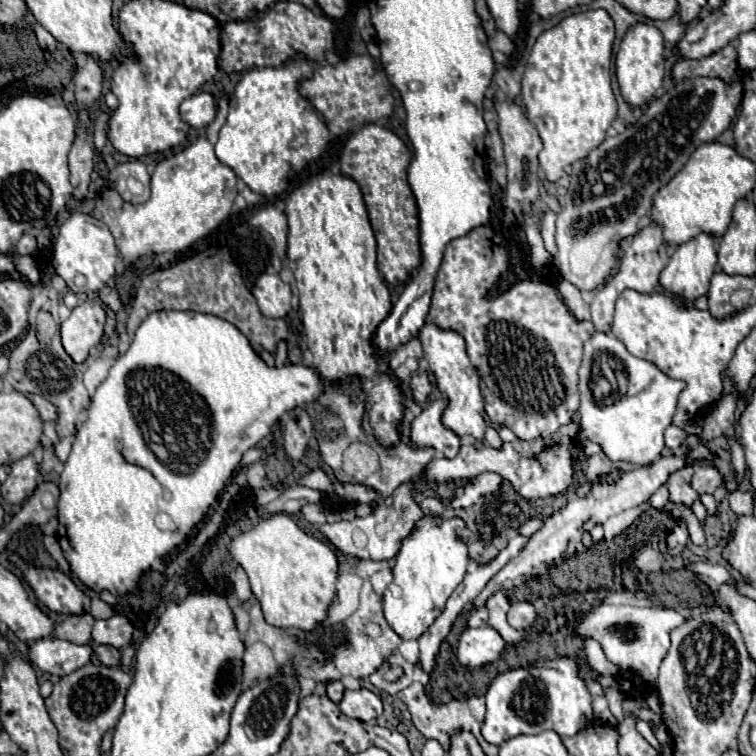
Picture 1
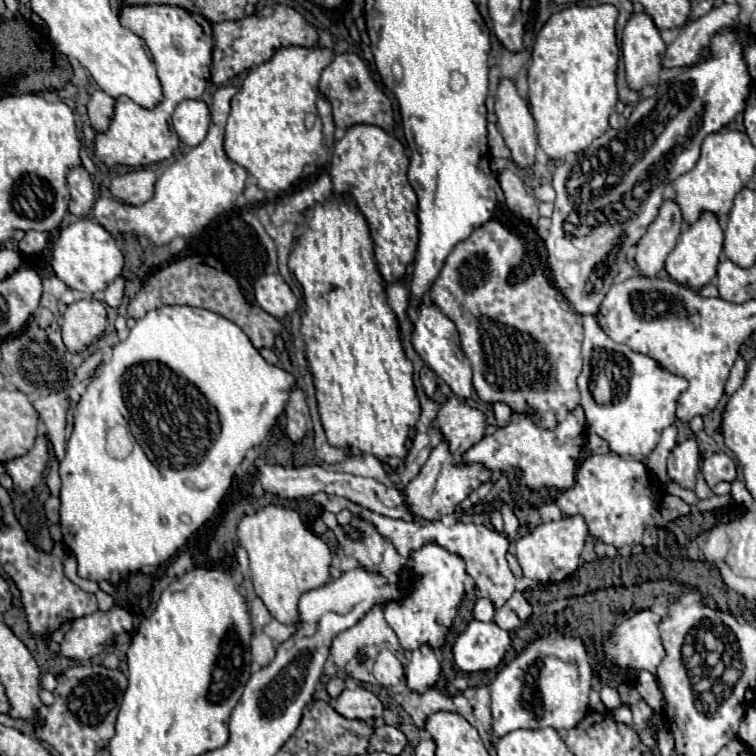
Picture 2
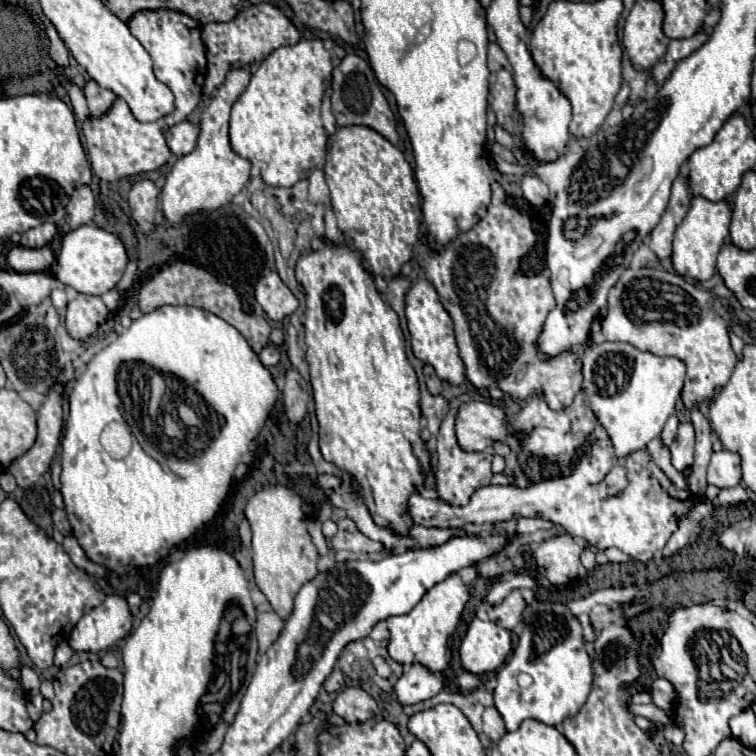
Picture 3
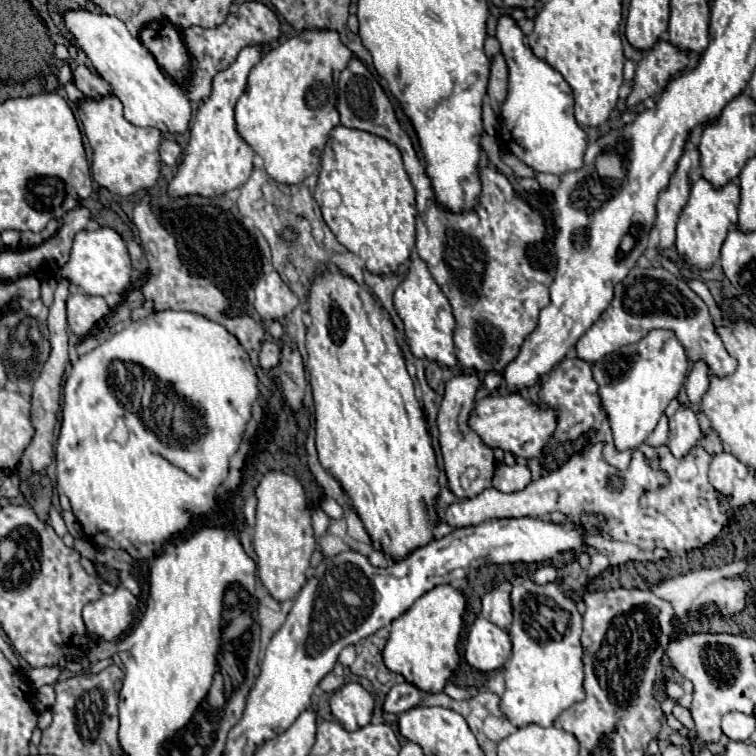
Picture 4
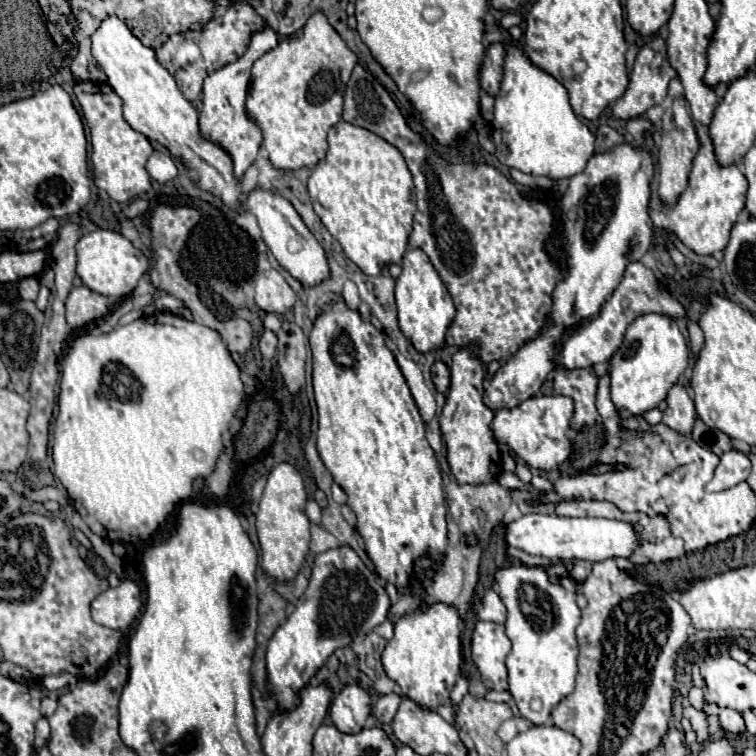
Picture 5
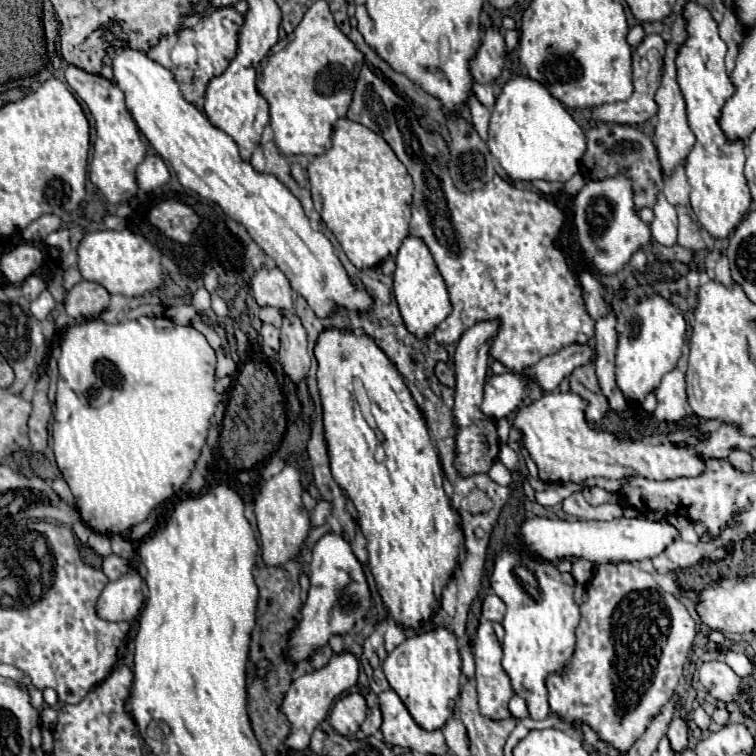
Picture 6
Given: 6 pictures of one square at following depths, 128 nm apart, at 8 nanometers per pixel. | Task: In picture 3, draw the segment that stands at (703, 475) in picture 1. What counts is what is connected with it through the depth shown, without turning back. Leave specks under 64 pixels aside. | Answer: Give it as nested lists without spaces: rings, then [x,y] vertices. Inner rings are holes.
[[[728,450],[714,452],[708,464],[708,484],[718,488],[732,488],[740,484],[740,456]]]

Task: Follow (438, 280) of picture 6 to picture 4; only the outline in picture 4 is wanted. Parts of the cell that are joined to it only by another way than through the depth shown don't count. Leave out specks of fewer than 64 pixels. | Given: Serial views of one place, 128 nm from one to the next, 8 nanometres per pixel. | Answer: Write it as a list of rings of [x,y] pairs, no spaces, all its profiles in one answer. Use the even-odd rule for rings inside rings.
[[[416,254],[412,256],[412,266],[408,270],[406,280],[396,288],[394,306],[396,306],[398,316],[404,322],[410,352],[416,358],[436,360],[442,368],[454,368],[458,364],[458,360],[454,356],[454,342],[452,342],[452,332],[454,332],[452,308],[450,308],[446,296],[440,292],[438,284],[432,280],[428,266]]]

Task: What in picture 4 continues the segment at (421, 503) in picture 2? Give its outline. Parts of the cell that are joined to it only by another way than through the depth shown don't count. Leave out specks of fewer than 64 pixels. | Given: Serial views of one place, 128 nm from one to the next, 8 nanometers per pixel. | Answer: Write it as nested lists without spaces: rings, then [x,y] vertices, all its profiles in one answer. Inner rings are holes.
[[[458,374],[450,382],[446,382],[446,394],[438,410],[438,438],[440,438],[440,448],[442,448],[442,458],[444,458],[444,470],[448,476],[448,488],[452,494],[460,500],[464,498],[474,498],[482,490],[492,486],[492,476],[496,470],[494,454],[492,448],[482,444],[482,440],[468,428],[468,416],[474,408],[474,396],[478,392],[478,378],[474,374]],[[476,466],[478,468],[478,478],[470,482],[468,488],[462,488],[462,474],[466,468]]]

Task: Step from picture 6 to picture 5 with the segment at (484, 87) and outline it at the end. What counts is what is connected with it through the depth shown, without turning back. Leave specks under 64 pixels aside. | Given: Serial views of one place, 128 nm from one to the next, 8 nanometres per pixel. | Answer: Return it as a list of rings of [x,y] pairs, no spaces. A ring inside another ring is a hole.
[[[486,92],[480,94],[480,108],[482,108],[482,118],[486,122],[486,126],[490,126],[492,118],[494,118],[494,98],[488,96]]]

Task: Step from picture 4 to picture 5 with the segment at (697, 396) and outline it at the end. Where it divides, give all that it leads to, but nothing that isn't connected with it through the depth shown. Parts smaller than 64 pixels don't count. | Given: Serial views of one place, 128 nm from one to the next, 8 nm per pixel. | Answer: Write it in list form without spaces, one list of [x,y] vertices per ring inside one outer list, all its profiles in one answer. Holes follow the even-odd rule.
[[[694,320],[688,322],[688,332],[690,332],[690,348],[692,348],[694,356],[698,356],[704,348],[704,334],[702,334],[702,330],[698,328],[698,324]]]

